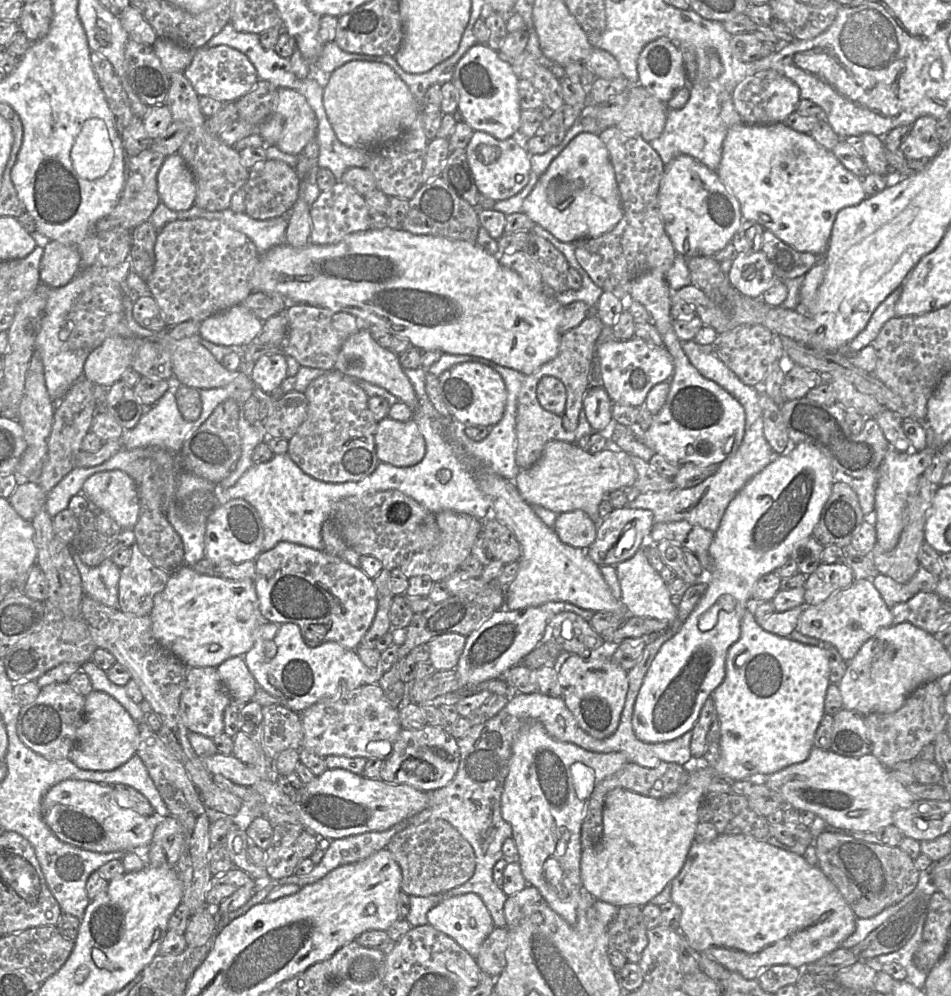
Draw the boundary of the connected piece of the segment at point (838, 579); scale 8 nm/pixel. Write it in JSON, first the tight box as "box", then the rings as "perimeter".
{"box":[804,563,854,605],"perimeter":[[[845,563],[825,564],[807,576],[804,584],[804,605],[818,605],[835,592],[850,586],[854,581],[852,569]]]}

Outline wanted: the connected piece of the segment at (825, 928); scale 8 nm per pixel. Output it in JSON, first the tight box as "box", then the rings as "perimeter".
{"box":[670,835,856,980],"perimeter":[[[718,835],[710,842],[694,842],[681,871],[671,882],[670,901],[680,907],[682,911],[679,932],[686,938],[689,945],[700,954],[708,955],[728,971],[739,973],[748,980],[756,979],[763,970],[775,965],[789,965],[803,969],[825,954],[840,948],[843,941],[856,929],[855,913],[818,866],[811,866],[803,856],[774,847],[765,841],[759,841],[752,835]]]}

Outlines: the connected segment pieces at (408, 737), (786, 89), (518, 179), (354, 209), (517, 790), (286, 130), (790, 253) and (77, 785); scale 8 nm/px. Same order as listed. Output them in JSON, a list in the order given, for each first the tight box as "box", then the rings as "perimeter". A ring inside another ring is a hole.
[{"box":[379,724,460,792],"perimeter":[[[427,724],[420,730],[402,729],[392,752],[383,761],[379,779],[389,784],[405,784],[429,792],[447,786],[454,778],[460,762],[460,751],[449,728]]]},{"box":[732,70,800,124],"perimeter":[[[763,70],[747,76],[734,88],[732,101],[743,124],[772,124],[784,122],[797,111],[800,102],[799,87],[775,70]]]},{"box":[465,130,531,201],"perimeter":[[[475,130],[465,148],[469,167],[480,193],[495,201],[509,199],[519,193],[529,182],[531,154],[516,140],[516,135],[499,140],[492,135]]]},{"box":[309,181,371,245],"perimeter":[[[337,181],[329,190],[320,193],[311,205],[311,233],[309,243],[331,245],[340,242],[346,235],[371,229],[371,215],[365,198],[352,186]]]},{"box":[501,722,628,926],"perimeter":[[[538,722],[525,724],[514,741],[501,795],[501,815],[511,825],[512,838],[518,850],[516,860],[527,884],[537,888],[549,907],[571,926],[577,922],[577,909],[583,888],[580,876],[583,851],[581,829],[587,801],[598,783],[615,774],[627,762],[628,758],[621,752],[592,752],[572,743],[558,741],[552,738]],[[563,844],[565,852],[563,855],[557,855],[558,845]],[[549,858],[555,859],[562,869],[562,885],[569,891],[566,899],[560,899],[556,887],[549,885],[544,878],[544,864]]]},{"box":[273,88,317,155],"perimeter":[[[278,88],[273,113],[281,115],[284,121],[282,135],[276,144],[277,148],[281,151],[299,155],[309,142],[316,139],[317,117],[305,96],[298,91],[290,88]]]},{"box":[761,229,820,280],"perimeter":[[[766,229],[762,235],[761,250],[780,280],[803,277],[820,260],[815,254],[796,251]]]},{"box":[42,780,164,853],"perimeter":[[[64,780],[52,786],[43,797],[42,816],[60,841],[99,853],[132,852],[137,847],[149,846],[156,826],[164,819],[157,814],[143,816],[132,809],[122,808],[113,796],[112,785],[84,780]]]}]

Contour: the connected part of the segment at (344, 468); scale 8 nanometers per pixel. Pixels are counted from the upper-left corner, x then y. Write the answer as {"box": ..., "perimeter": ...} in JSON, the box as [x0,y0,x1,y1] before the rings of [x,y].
{"box":[288,369,379,483],"perimeter":[[[332,369],[325,374],[313,380],[304,392],[308,399],[308,413],[305,421],[300,425],[294,436],[288,441],[288,455],[295,462],[295,464],[306,474],[314,479],[327,483],[344,483],[344,482],[358,482],[369,476],[376,469],[379,459],[376,455],[375,449],[375,433],[378,422],[375,420],[373,413],[368,407],[368,395],[358,385],[355,379],[344,375],[340,371]]]}

